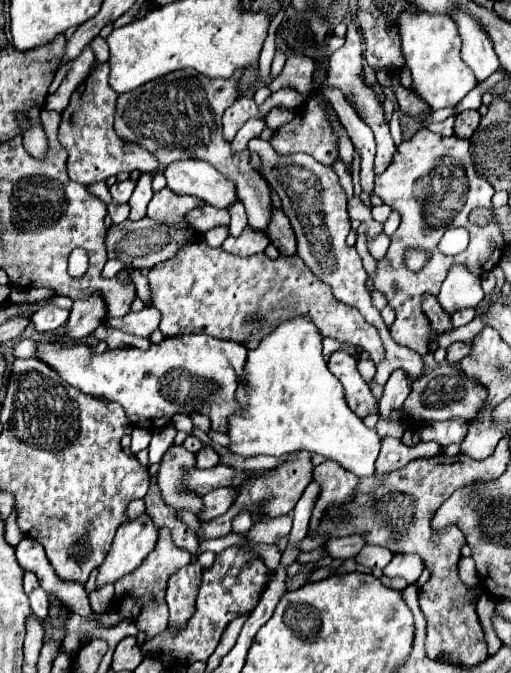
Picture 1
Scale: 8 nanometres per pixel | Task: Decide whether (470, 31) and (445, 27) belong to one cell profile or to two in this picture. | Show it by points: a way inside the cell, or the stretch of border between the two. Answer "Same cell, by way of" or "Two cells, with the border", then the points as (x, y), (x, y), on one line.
Two cells, with the border (448, 14), (457, 24), (458, 32), (462, 39), (461, 57), (471, 68), (475, 77), (477, 77), (477, 81), (480, 82)

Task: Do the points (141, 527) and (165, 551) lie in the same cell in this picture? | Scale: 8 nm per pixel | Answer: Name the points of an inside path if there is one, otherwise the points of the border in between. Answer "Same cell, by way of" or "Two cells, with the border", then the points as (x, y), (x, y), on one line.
Two cells, with the border (114, 584), (120, 578), (133, 573), (133, 571), (138, 570), (142, 566), (143, 561), (157, 546), (160, 528)

